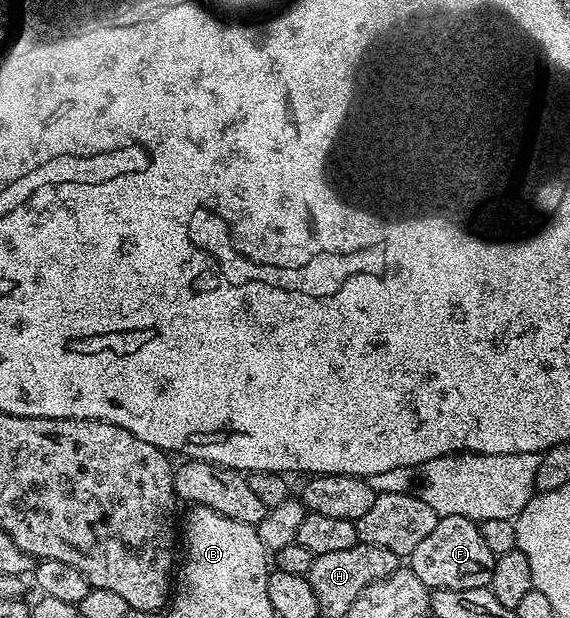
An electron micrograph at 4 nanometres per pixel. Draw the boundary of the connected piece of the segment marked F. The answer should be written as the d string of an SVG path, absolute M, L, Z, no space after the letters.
M445 515L433 525L417 549L409 557L409 566L429 589L481 589L490 588L496 555L485 545L481 529L469 517Z

